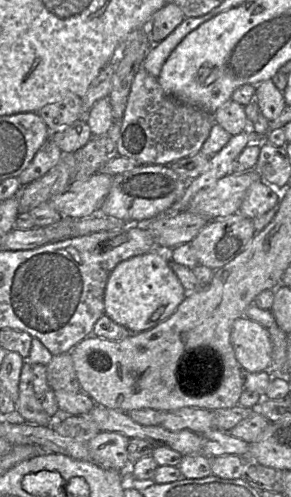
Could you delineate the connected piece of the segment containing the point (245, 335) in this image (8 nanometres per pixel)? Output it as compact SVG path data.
M242 316L233 322L230 339L235 357L243 369L270 371L272 343L268 328Z

